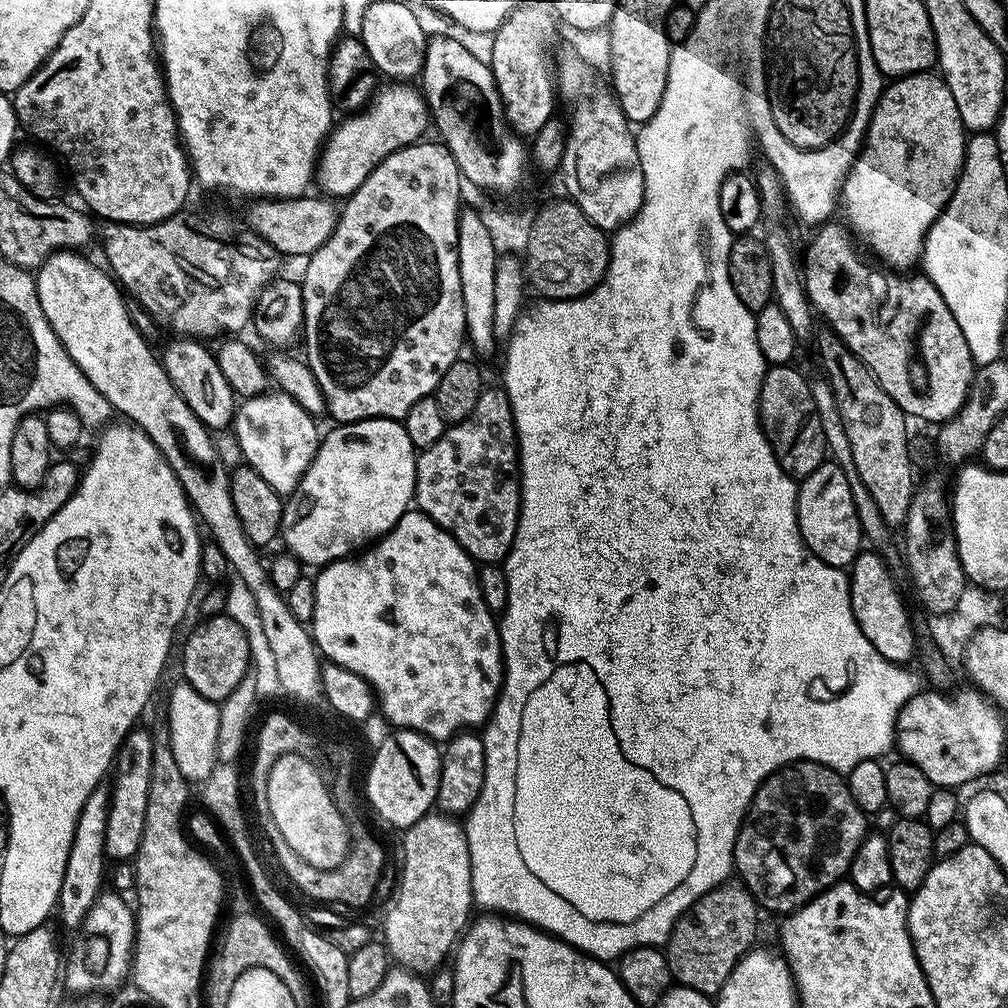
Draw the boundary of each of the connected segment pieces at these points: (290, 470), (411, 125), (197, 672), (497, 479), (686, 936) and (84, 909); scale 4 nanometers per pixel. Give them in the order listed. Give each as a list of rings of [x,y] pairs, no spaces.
[[[265,390],[261,396],[247,397],[237,407],[234,433],[241,447],[243,463],[258,470],[276,492],[290,494],[320,449],[322,432],[316,429],[313,415],[281,390]]]
[[[392,82],[389,88],[381,87],[376,95],[358,112],[345,115],[344,121],[337,123],[316,161],[314,184],[329,198],[353,196],[366,182],[366,178],[394,150],[402,150],[408,144],[415,144],[427,128],[430,128],[430,113],[427,103],[419,91],[412,89],[408,82]]]
[[[225,614],[209,616],[188,636],[184,644],[183,679],[203,698],[221,702],[250,672],[247,635],[242,626]]]
[[[485,387],[478,398],[478,406],[470,410],[467,418],[445,427],[442,438],[417,455],[414,504],[440,528],[445,528],[473,561],[485,565],[507,560],[520,521],[520,458],[516,447],[514,414],[503,387]]]
[[[732,883],[713,888],[696,901],[672,929],[666,955],[677,985],[705,994],[719,993],[720,987],[730,978],[734,966],[757,943],[756,900],[752,897],[755,895],[747,887]]]
[[[100,790],[89,796],[87,804],[80,810],[80,821],[76,823],[76,833],[70,846],[70,854],[66,858],[66,870],[62,874],[58,916],[68,928],[79,929],[88,912],[92,911],[97,896],[102,891],[100,871],[104,868],[104,831],[108,821],[108,805],[110,796],[107,791]]]

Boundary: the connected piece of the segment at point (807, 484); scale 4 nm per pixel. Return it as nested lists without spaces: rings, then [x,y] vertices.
[[[837,463],[820,464],[818,470],[799,481],[796,517],[800,537],[813,554],[835,568],[851,569],[857,554],[862,550],[862,535],[850,485]]]

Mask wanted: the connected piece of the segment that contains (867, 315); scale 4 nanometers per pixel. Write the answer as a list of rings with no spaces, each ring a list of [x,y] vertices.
[[[839,223],[821,224],[811,234],[808,249],[802,252],[802,279],[808,295],[808,302],[825,320],[827,327],[842,338],[842,342],[876,376],[876,381],[894,398],[894,402],[904,412],[905,417],[917,416],[939,426],[949,420],[966,402],[968,388],[972,385],[974,365],[972,355],[962,338],[950,306],[938,294],[938,290],[923,274],[896,274],[884,288],[880,305],[872,309],[872,268],[860,257],[861,249],[857,241]]]

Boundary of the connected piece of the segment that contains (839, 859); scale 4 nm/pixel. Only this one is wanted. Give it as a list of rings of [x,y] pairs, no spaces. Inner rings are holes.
[[[795,760],[793,764],[767,776],[754,794],[752,806],[736,836],[736,848],[732,852],[735,871],[738,876],[740,872],[739,879],[749,889],[756,890],[761,884],[765,898],[780,914],[791,914],[816,896],[821,896],[826,888],[841,883],[847,877],[854,854],[858,854],[858,846],[869,831],[868,820],[858,802],[854,802],[847,779],[841,773],[818,762]]]

